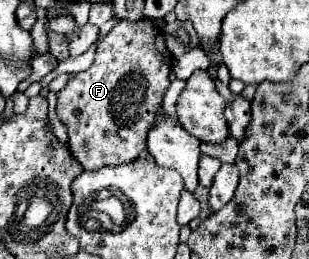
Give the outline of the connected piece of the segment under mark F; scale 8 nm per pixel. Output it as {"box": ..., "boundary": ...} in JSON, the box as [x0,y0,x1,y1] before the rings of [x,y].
{"box":[56,19,173,169],"boundary":[[[150,19],[134,23],[116,23],[112,31],[98,43],[96,57],[90,69],[74,73],[66,87],[58,91],[56,113],[68,129],[70,153],[82,163],[84,169],[100,169],[106,165],[120,165],[136,159],[146,149],[146,135],[154,127],[156,111],[162,107],[162,97],[170,85],[173,57],[170,55],[164,33],[154,27]]]}

